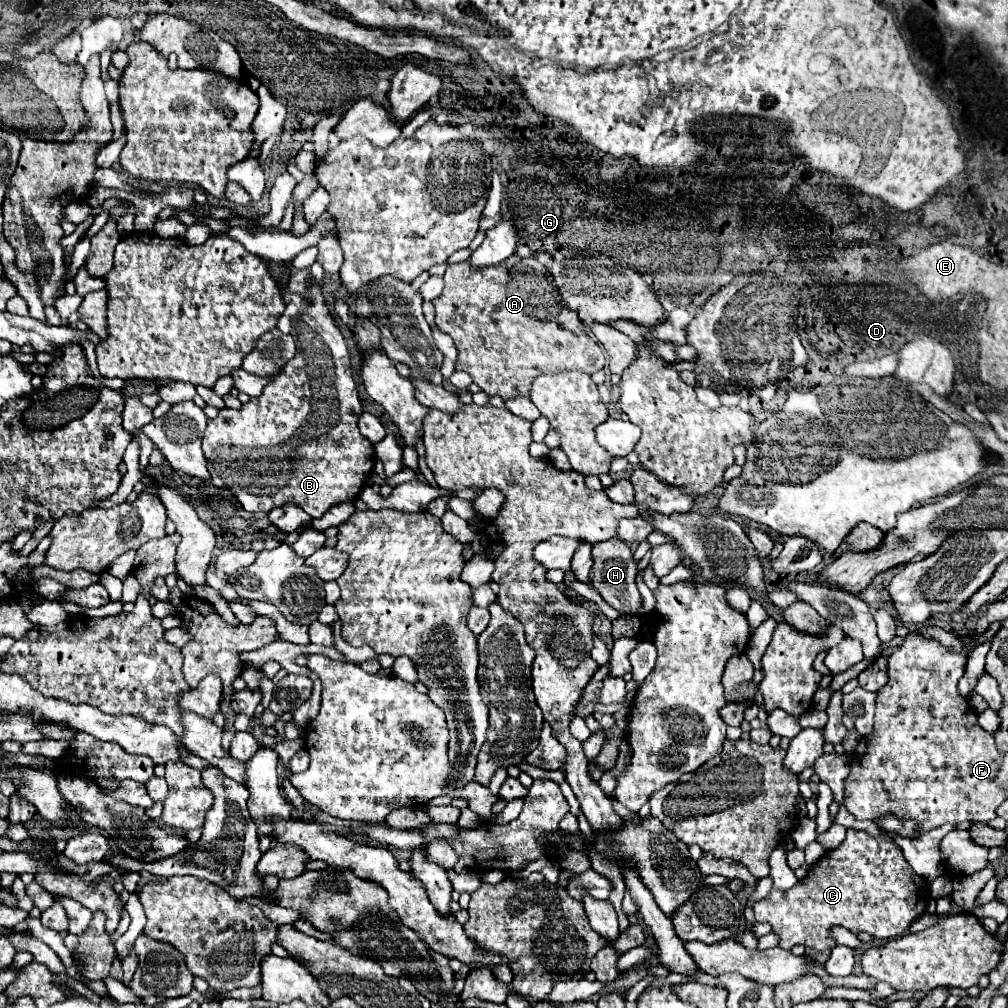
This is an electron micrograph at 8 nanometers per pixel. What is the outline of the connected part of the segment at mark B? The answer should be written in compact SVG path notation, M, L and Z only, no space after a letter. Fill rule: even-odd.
M292 270L288 290L310 298L310 308L296 318L298 322L292 322L290 334L296 340L296 356L280 370L280 374L268 380L260 396L250 398L240 410L224 408L214 420L208 420L208 428L202 438L202 450L208 460L212 484L216 488L228 488L246 512L252 512L256 502L262 512L270 512L284 504L296 504L312 518L322 518L332 506L356 500L374 468L372 442L360 436L356 424L362 414L362 406L352 378L346 342L324 306L320 288L314 286L312 290L306 290L306 282L308 270Z

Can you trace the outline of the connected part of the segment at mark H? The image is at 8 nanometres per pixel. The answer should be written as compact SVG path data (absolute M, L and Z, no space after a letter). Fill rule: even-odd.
M610 538L606 542L596 542L592 546L592 570L590 570L590 582L600 592L600 596L614 606L616 610L624 614L636 614L640 608L640 592L636 588L636 564L632 560L632 550L628 544L624 544L620 538Z

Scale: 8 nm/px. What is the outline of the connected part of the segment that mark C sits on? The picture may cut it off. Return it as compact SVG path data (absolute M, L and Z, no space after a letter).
M848 830L844 842L824 854L794 888L772 890L756 902L754 916L758 922L772 924L772 930L780 936L780 948L804 944L822 952L834 946L828 936L830 926L844 926L854 934L868 932L880 940L902 936L926 912L928 892L928 882L912 870L890 838L872 838L866 832Z

